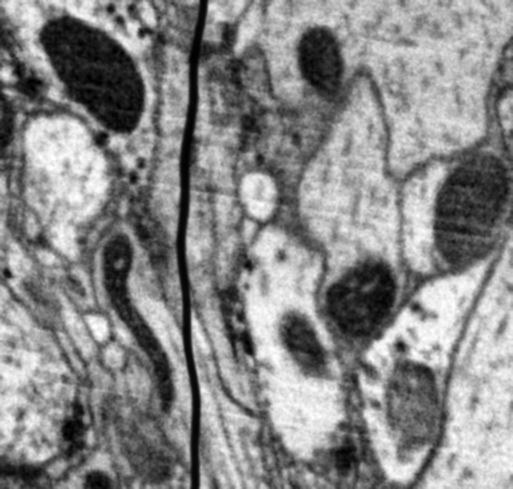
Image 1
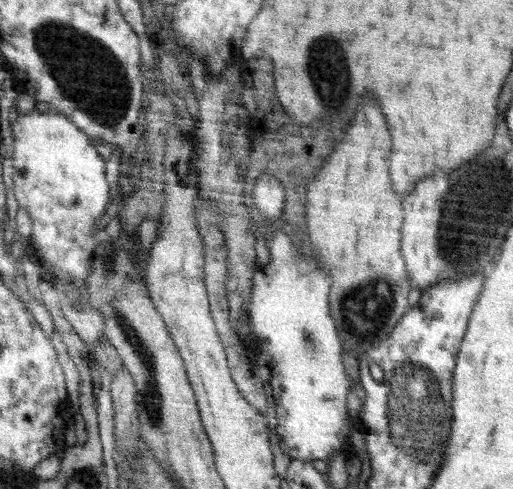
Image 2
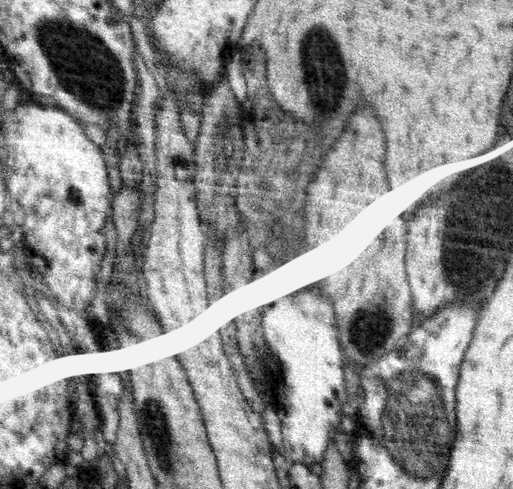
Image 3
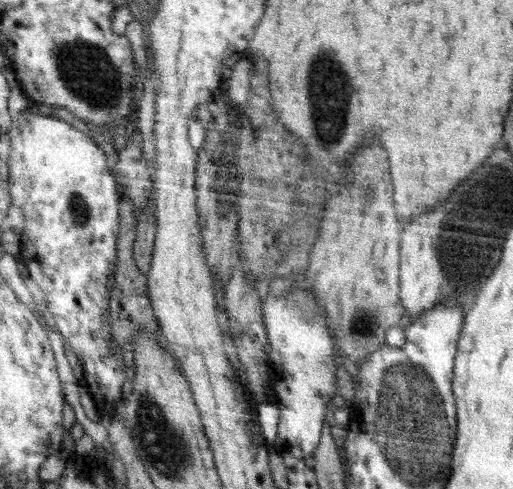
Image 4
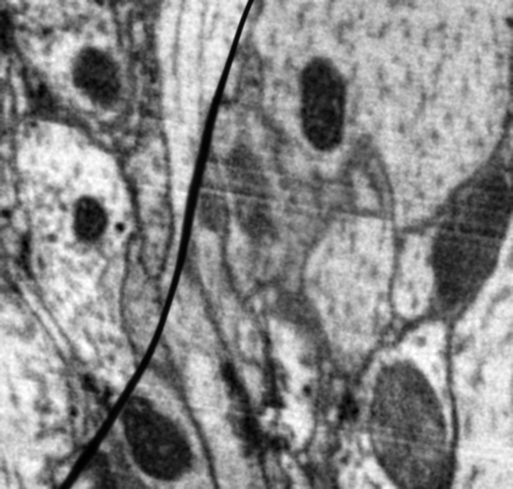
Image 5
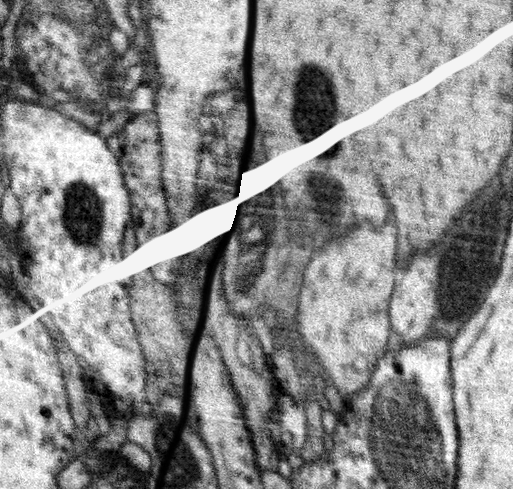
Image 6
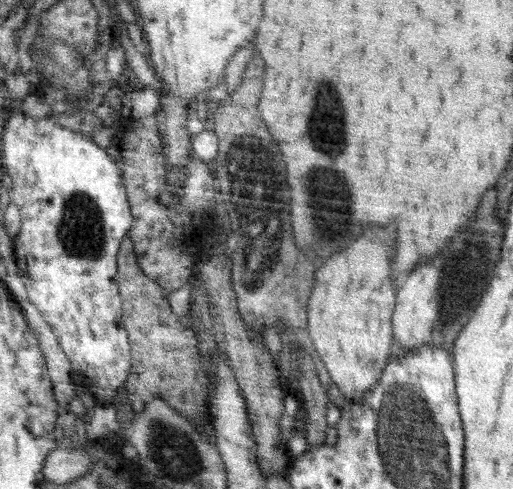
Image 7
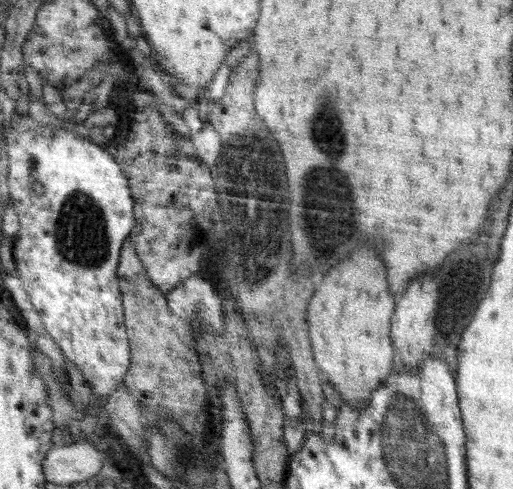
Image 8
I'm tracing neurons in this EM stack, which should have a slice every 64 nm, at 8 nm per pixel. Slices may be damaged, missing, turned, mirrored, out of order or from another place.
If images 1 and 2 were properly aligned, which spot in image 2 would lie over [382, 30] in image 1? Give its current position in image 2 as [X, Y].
[390, 31]

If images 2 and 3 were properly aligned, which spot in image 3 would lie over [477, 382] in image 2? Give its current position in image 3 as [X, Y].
[480, 389]

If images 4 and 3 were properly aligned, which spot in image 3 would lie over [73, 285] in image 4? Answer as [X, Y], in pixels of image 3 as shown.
[69, 276]

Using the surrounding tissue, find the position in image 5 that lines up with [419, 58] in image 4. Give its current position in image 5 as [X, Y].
[413, 56]

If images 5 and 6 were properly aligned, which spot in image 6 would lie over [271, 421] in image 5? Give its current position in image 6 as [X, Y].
[270, 428]

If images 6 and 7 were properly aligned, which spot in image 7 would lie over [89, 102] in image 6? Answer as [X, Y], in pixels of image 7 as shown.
[90, 112]

